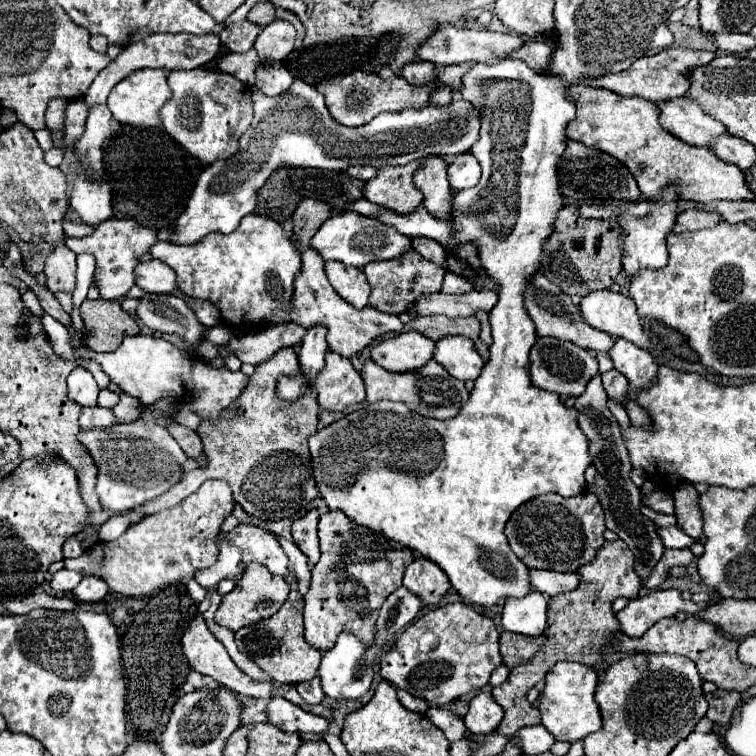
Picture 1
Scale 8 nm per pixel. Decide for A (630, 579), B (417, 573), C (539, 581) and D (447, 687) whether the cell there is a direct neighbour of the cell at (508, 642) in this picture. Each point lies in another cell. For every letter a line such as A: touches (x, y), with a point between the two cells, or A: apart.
A: touches (531, 656)
B: apart
C: apart
D: touches (498, 648)

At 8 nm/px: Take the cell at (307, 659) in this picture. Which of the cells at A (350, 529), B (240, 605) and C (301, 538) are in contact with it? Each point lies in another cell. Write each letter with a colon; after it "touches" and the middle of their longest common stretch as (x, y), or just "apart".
A: touches (304, 629)
B: touches (268, 617)
C: apart

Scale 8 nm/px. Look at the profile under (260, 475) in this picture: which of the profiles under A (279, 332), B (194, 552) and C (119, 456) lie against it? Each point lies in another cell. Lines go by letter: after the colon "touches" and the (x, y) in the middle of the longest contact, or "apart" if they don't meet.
A: touches (275, 352)
B: touches (194, 491)
C: touches (164, 491)

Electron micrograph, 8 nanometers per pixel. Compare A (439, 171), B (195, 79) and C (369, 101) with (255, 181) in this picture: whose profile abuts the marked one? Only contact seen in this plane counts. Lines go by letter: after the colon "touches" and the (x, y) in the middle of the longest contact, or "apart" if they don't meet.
A: touches (430, 154)
B: touches (241, 134)
C: touches (364, 123)

